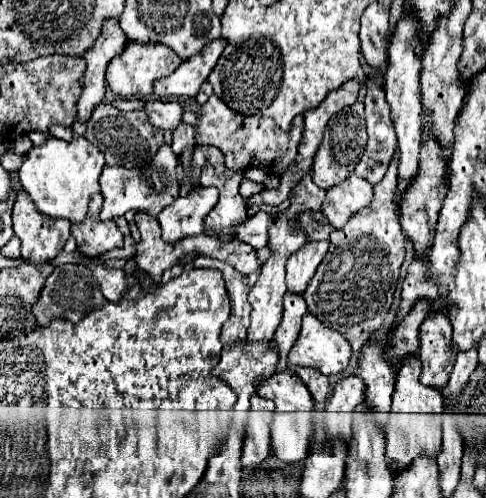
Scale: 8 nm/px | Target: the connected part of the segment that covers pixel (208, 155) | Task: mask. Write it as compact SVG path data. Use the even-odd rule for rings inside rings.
M206 145L194 147L192 161L190 161L190 181L194 187L199 182L202 163L210 163L216 169L216 173L222 173L226 169L224 153L220 153L220 149L212 149L212 147L206 147Z

